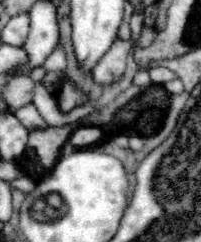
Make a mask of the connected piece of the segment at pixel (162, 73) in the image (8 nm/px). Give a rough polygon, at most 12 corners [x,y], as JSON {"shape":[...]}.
{"shape":[[151,67],[149,77],[153,83],[167,83],[177,79],[165,67]]}

